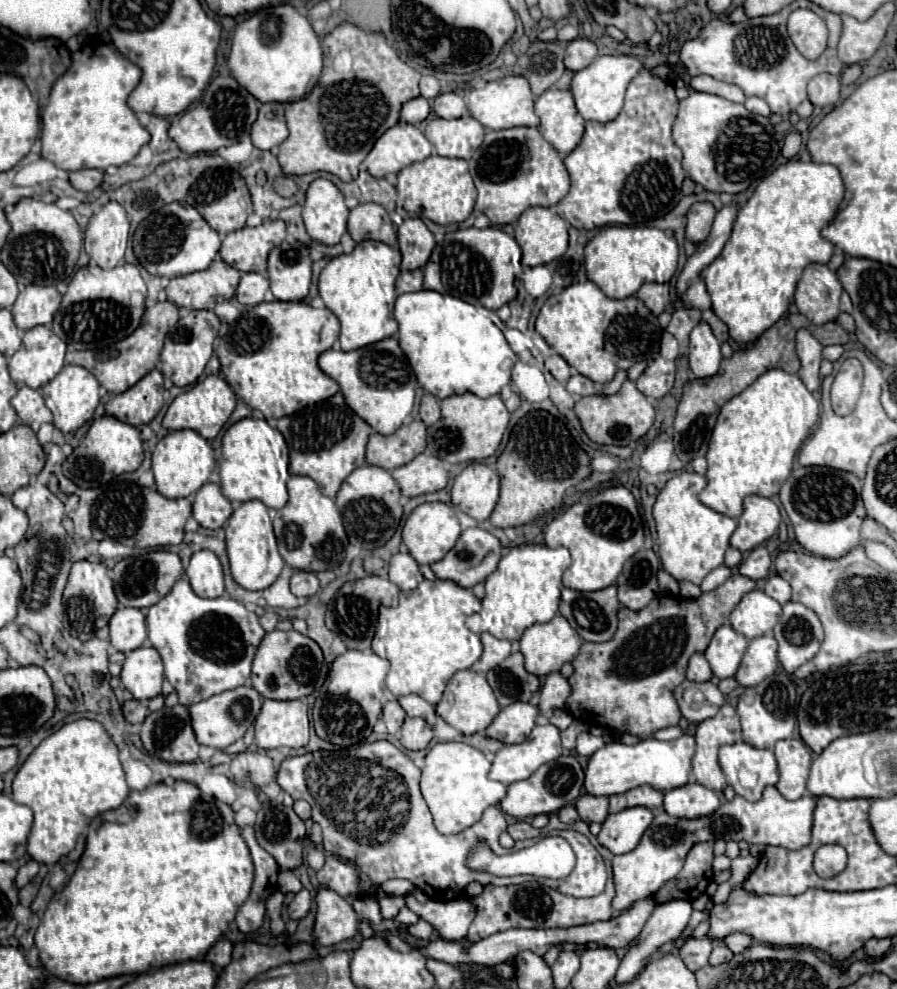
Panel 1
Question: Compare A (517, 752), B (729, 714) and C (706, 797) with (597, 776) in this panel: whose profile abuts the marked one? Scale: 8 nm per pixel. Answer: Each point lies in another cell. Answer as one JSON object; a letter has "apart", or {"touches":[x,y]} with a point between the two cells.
{"A":"apart","B":{"touches":[693,756]},"C":{"touches":[678,787]}}

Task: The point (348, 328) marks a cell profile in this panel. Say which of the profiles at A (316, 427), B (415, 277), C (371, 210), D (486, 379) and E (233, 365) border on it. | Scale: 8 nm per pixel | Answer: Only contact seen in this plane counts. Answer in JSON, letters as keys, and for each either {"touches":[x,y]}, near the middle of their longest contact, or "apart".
{"A":"apart","B":{"touches":[395,282]},"C":{"touches":[379,241]},"D":{"touches":[393,315]},"E":{"touches":[338,320]}}

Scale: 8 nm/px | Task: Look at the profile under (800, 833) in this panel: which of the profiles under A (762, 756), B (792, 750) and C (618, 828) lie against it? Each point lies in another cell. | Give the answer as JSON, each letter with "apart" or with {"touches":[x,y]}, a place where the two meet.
{"A":{"touches":[758,799]},"B":{"touches":[785,797]},"C":{"touches":[639,840]}}

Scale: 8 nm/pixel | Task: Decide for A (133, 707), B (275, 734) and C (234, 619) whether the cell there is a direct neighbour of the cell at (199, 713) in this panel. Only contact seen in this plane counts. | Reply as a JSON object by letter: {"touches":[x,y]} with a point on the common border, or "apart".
{"A":"apart","B":{"touches":[258,713]},"C":{"touches":[218,693]}}

